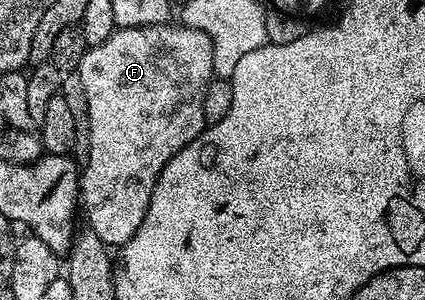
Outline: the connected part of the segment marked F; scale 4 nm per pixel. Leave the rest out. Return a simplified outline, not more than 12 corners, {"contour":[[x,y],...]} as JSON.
{"contour":[[117,28],[77,69],[88,228],[122,247],[207,124],[212,37]]}

